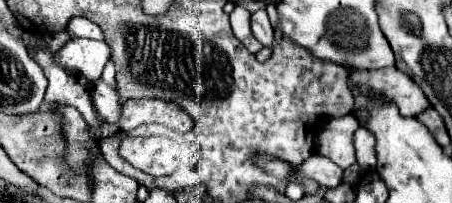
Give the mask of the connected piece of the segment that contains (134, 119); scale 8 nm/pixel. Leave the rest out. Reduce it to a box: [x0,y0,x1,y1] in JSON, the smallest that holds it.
[119,99,193,133]

